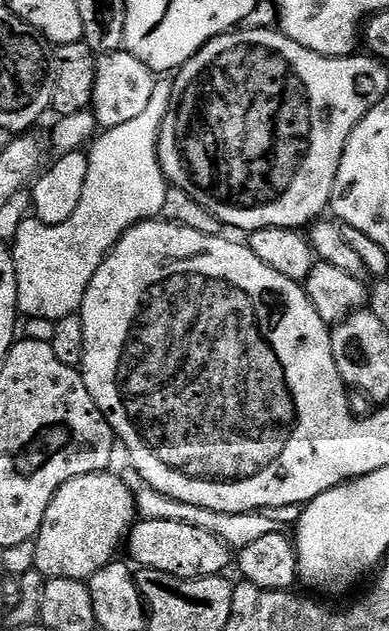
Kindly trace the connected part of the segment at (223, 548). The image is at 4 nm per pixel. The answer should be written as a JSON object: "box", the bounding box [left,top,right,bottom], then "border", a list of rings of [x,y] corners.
{"box":[125,518,233,578],"border":[[[143,518],[131,527],[126,539],[125,550],[131,553],[130,561],[136,567],[157,572],[169,572],[169,576],[178,578],[208,578],[214,574],[222,575],[227,565],[232,565],[233,550],[222,542],[213,532],[205,532],[205,528],[197,528],[193,524],[185,524],[177,520],[161,520],[160,518]]]}

